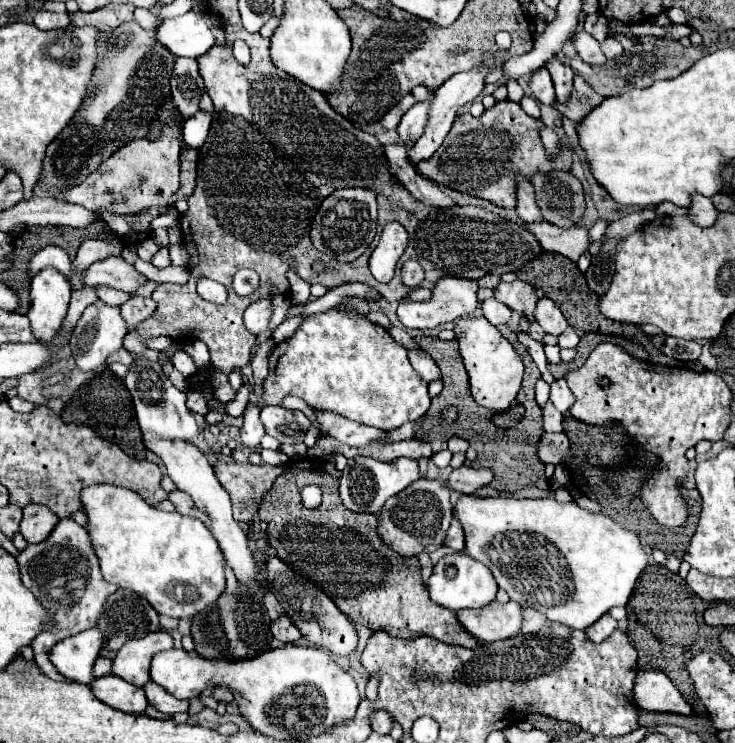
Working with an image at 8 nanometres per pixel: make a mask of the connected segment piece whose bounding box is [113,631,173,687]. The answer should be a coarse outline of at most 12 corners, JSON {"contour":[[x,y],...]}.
{"contour":[[167,631],[131,639],[117,651],[113,673],[143,687],[151,657],[173,647]]}

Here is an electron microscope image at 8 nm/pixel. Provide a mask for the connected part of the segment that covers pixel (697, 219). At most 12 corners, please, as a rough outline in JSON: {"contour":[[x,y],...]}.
{"contour":[[693,195],[689,217],[711,227],[719,211],[709,197]]}

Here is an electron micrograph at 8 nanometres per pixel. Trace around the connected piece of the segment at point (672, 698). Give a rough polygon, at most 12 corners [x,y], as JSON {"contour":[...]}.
{"contour":[[639,671],[635,703],[645,711],[691,715],[671,679]]}

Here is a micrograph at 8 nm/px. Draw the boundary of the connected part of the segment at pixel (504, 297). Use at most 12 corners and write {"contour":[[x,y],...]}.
{"contour":[[525,281],[499,283],[495,299],[535,323],[535,289]]}

